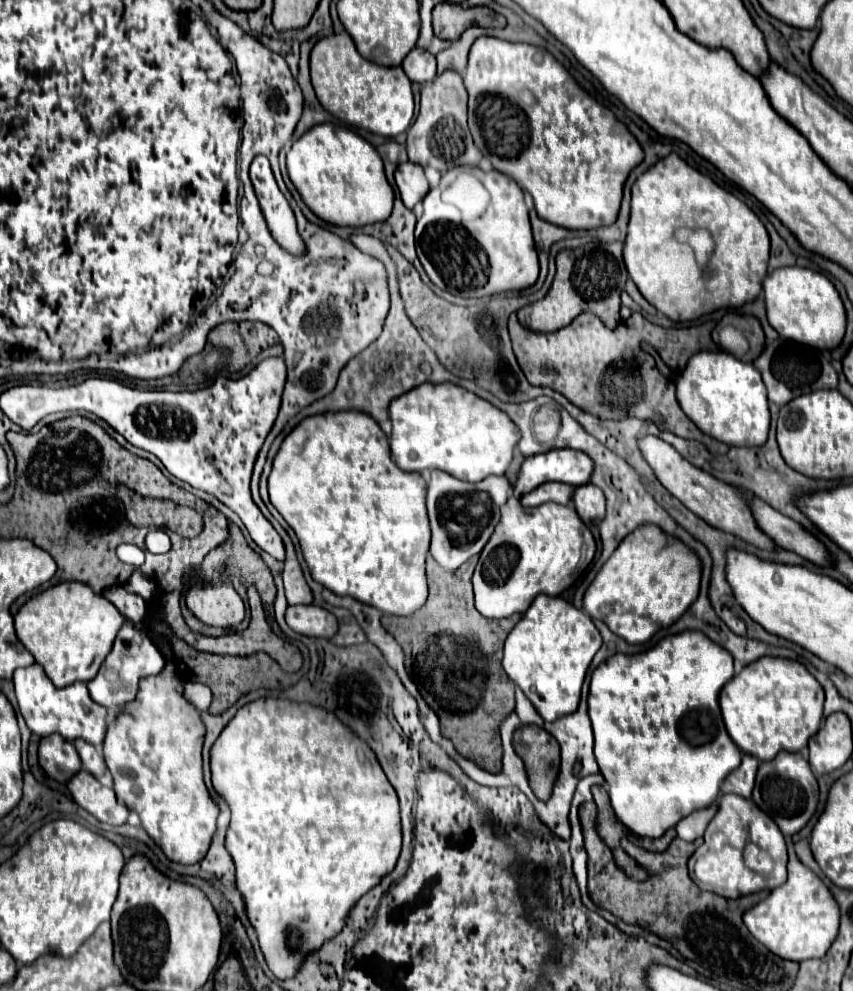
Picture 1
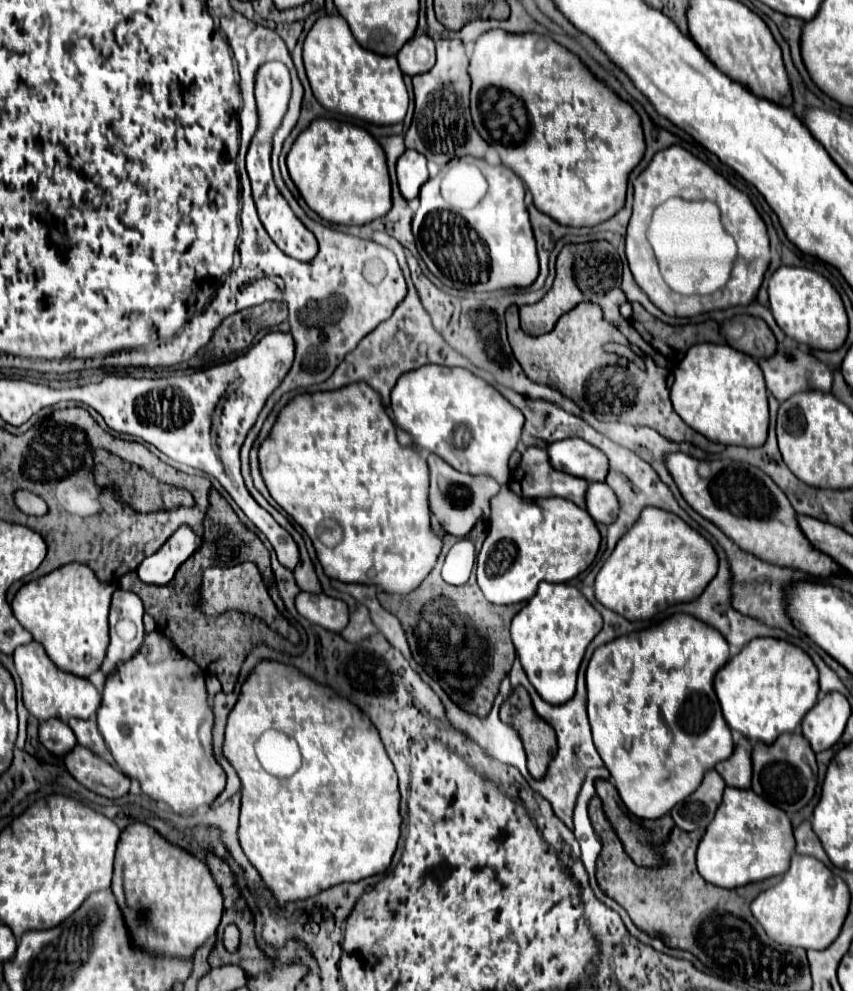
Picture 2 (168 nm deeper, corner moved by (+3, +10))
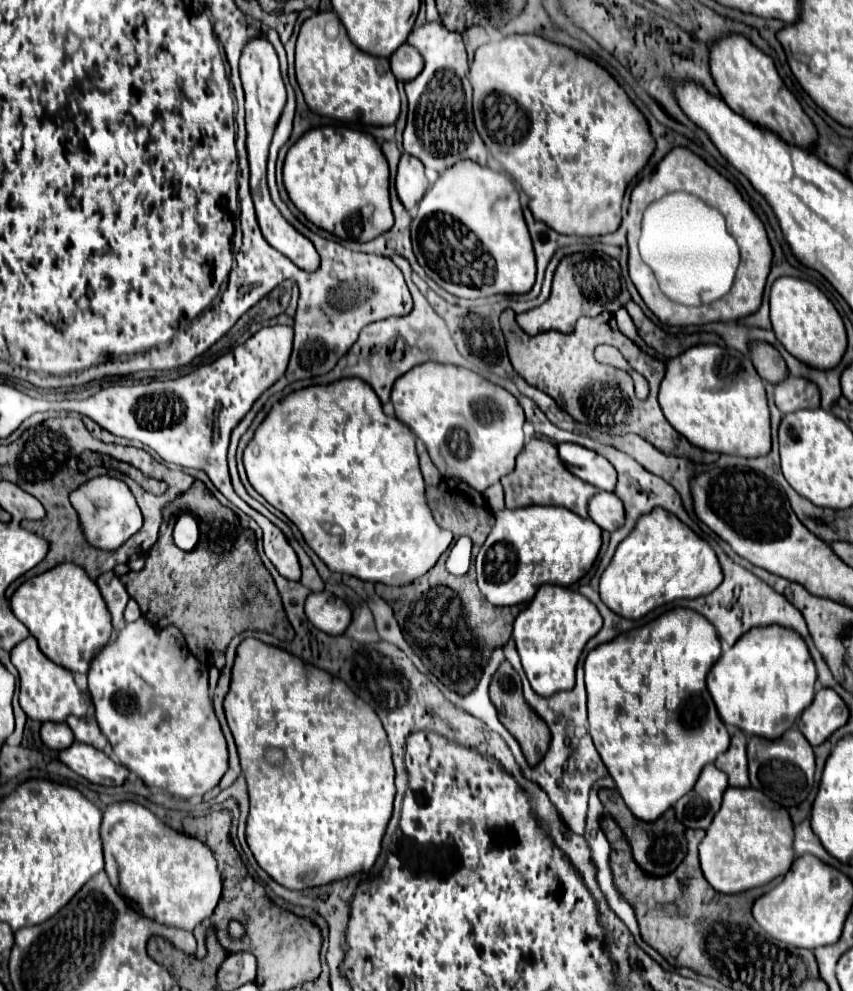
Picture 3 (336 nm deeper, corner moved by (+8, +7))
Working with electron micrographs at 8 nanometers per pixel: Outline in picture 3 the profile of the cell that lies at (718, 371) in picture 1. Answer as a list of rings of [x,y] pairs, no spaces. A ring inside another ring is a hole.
[[[700,344],[664,362],[666,376],[660,384],[658,402],[666,420],[688,442],[708,452],[742,458],[758,458],[770,452],[770,410],[764,380],[746,354],[716,344]]]

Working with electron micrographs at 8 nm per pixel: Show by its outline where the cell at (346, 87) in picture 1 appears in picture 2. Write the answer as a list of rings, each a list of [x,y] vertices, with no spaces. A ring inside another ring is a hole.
[[[325,15],[315,21],[303,45],[303,61],[313,95],[325,109],[375,125],[393,125],[405,119],[409,93],[397,59],[363,49],[341,15]]]

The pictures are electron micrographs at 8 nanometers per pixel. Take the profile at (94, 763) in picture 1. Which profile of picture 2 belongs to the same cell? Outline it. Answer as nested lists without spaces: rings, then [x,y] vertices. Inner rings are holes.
[[[71,719],[69,727],[73,729],[79,745],[87,747],[89,751],[93,751],[97,755],[105,753],[107,747],[105,747],[105,741],[103,741],[103,737],[101,737],[101,733],[97,729],[97,721],[95,719],[87,719],[87,721],[83,721],[83,719]]]

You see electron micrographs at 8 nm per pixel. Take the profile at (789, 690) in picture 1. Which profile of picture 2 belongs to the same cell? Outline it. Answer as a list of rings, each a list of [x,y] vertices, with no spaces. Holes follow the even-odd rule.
[[[757,637],[719,669],[715,675],[715,693],[723,717],[733,731],[769,745],[781,733],[793,733],[805,713],[817,703],[819,673],[811,657],[799,647],[773,637]]]

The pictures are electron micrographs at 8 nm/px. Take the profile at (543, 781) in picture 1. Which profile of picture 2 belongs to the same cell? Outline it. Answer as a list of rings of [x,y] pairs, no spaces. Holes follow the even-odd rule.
[[[517,687],[501,707],[501,721],[519,733],[527,753],[529,773],[541,779],[555,755],[557,739],[553,727],[535,713],[531,697],[523,687]]]

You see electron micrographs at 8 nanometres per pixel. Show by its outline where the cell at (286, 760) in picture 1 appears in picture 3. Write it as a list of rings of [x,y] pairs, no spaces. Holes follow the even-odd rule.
[[[246,638],[240,642],[238,650],[236,650],[236,660],[232,666],[232,680],[230,680],[230,690],[226,694],[224,700],[224,710],[226,710],[226,720],[228,726],[234,734],[236,746],[238,746],[238,754],[240,754],[240,764],[242,764],[242,772],[246,776],[248,782],[248,792],[250,792],[250,816],[248,816],[248,826],[246,826],[246,842],[256,858],[256,862],[284,888],[288,890],[304,890],[304,888],[314,888],[314,886],[322,886],[328,884],[332,880],[340,880],[346,878],[354,872],[360,870],[370,870],[380,854],[380,844],[382,844],[382,836],[386,832],[386,826],[390,822],[392,816],[392,802],[396,796],[396,786],[394,786],[394,766],[392,766],[392,750],[386,738],[386,732],[380,724],[380,718],[376,716],[376,712],[364,702],[360,700],[350,688],[346,688],[344,680],[302,662],[298,656],[280,650],[276,646],[270,646],[262,640],[256,638]],[[268,748],[280,748],[284,752],[284,764],[282,766],[274,766],[266,760],[266,750]]]

